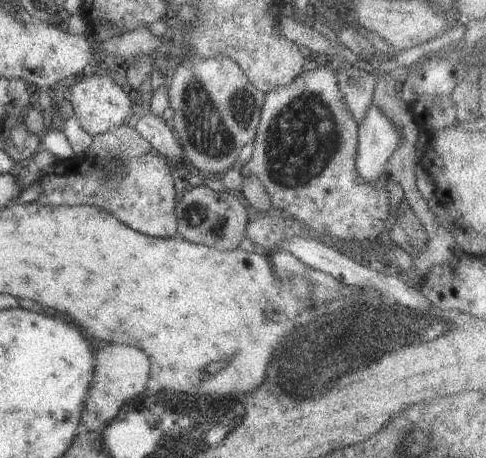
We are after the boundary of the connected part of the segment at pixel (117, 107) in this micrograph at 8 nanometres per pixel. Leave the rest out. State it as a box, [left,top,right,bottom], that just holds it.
[64,70,132,136]

